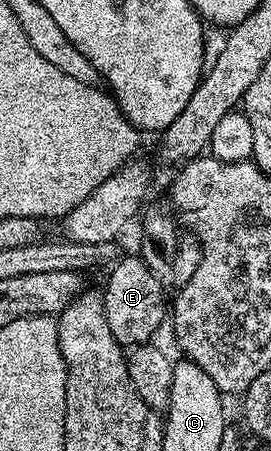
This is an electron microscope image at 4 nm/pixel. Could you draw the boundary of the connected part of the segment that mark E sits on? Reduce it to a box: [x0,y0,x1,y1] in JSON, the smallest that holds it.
[102,256,166,347]

